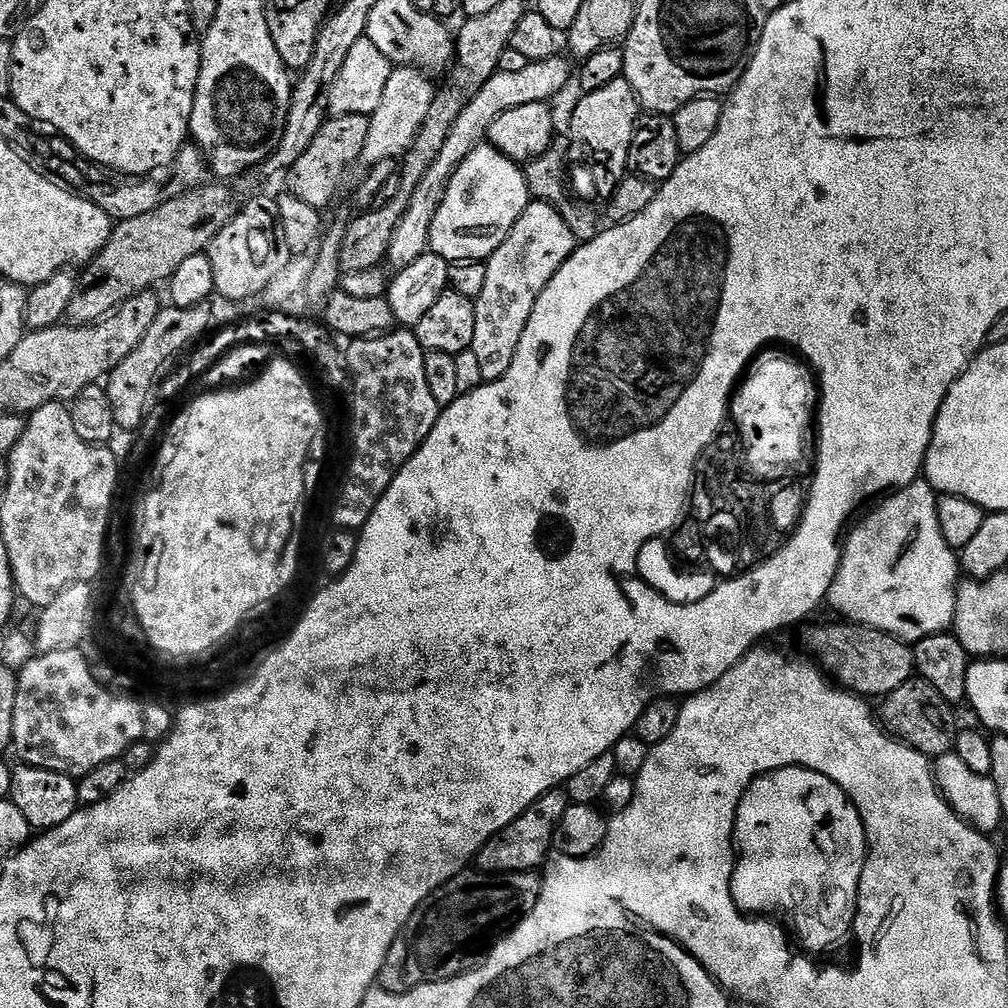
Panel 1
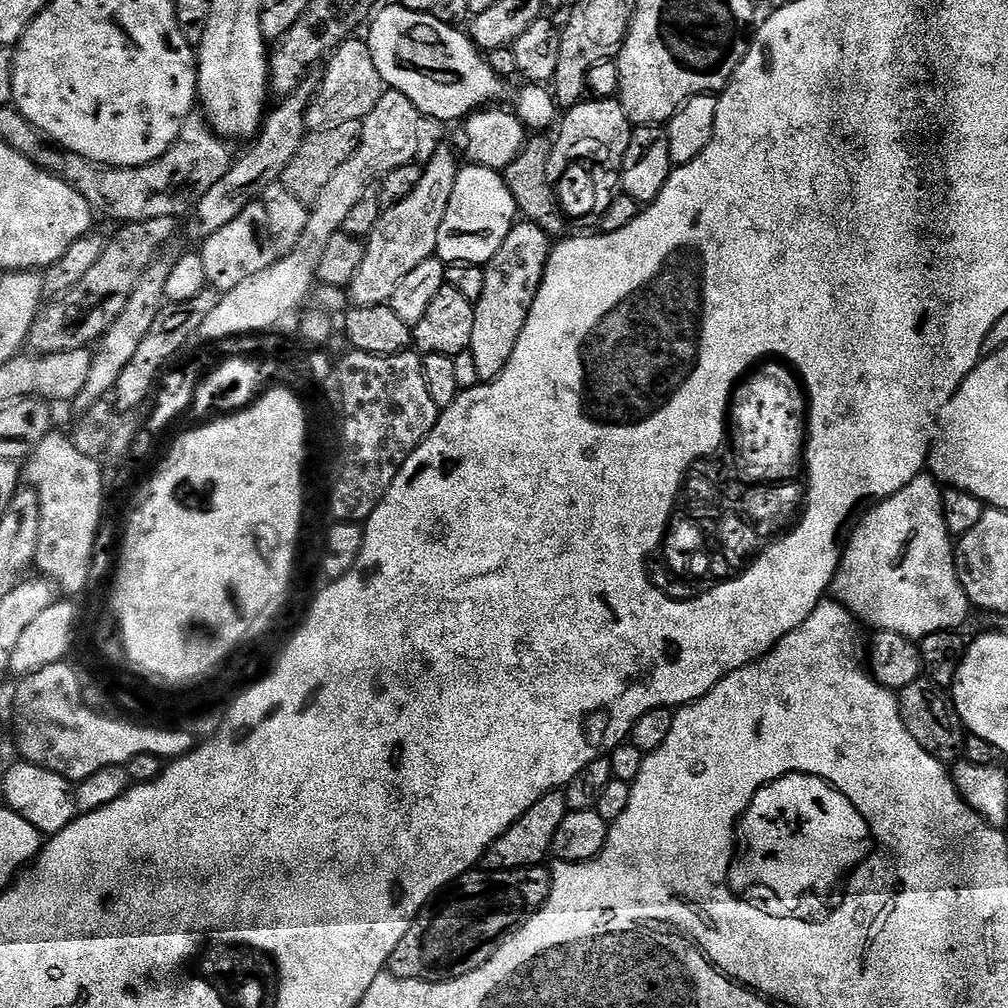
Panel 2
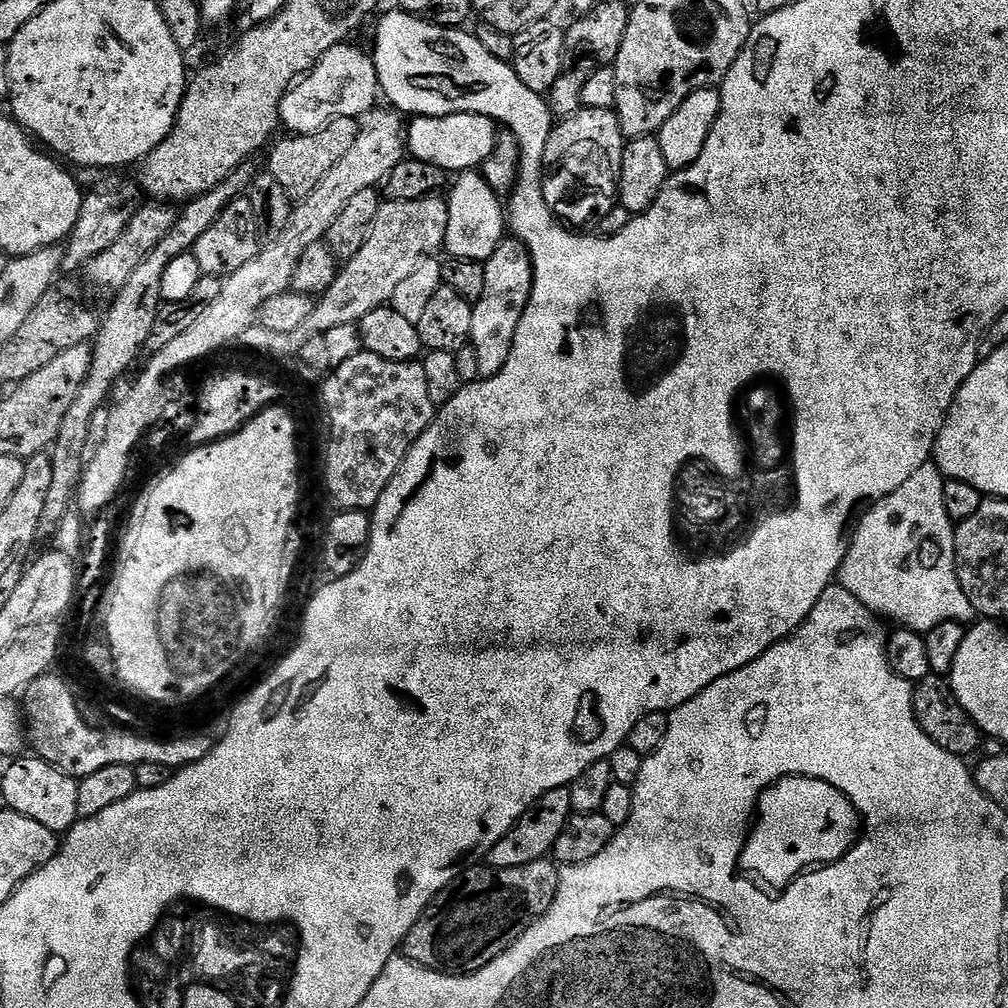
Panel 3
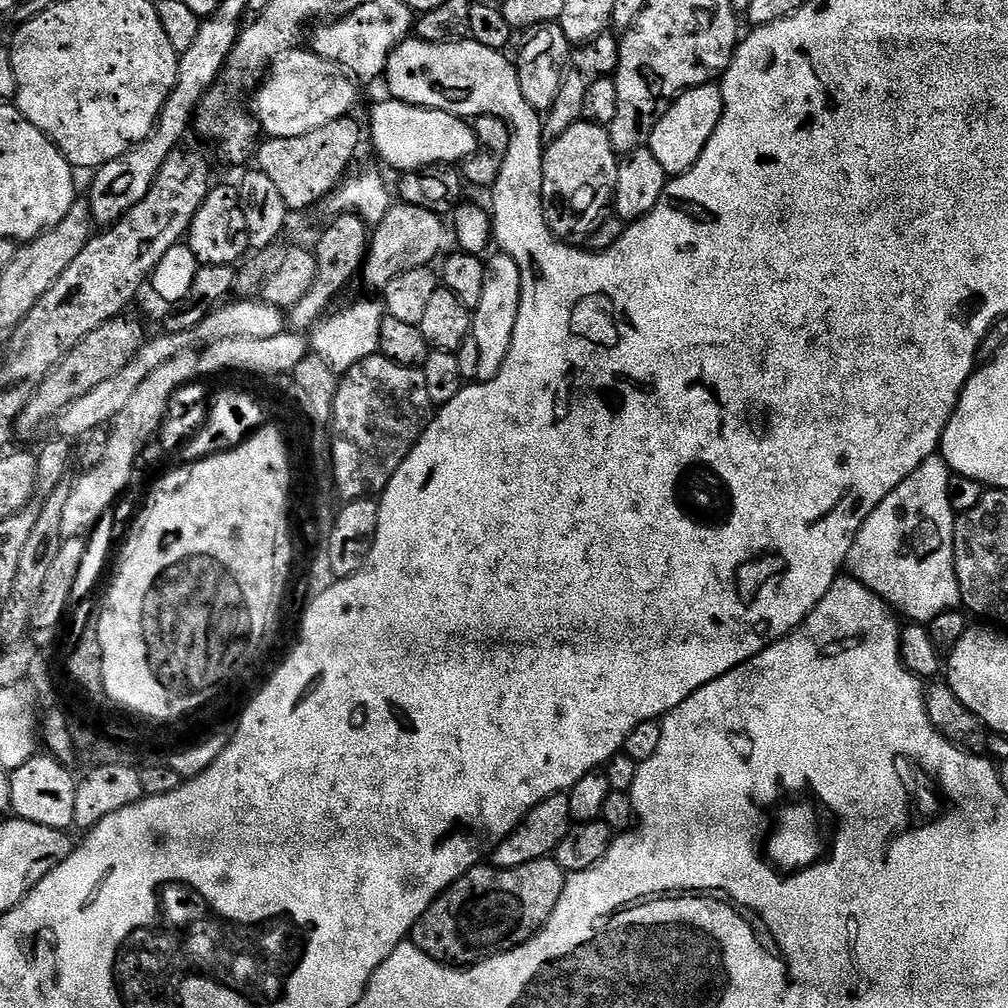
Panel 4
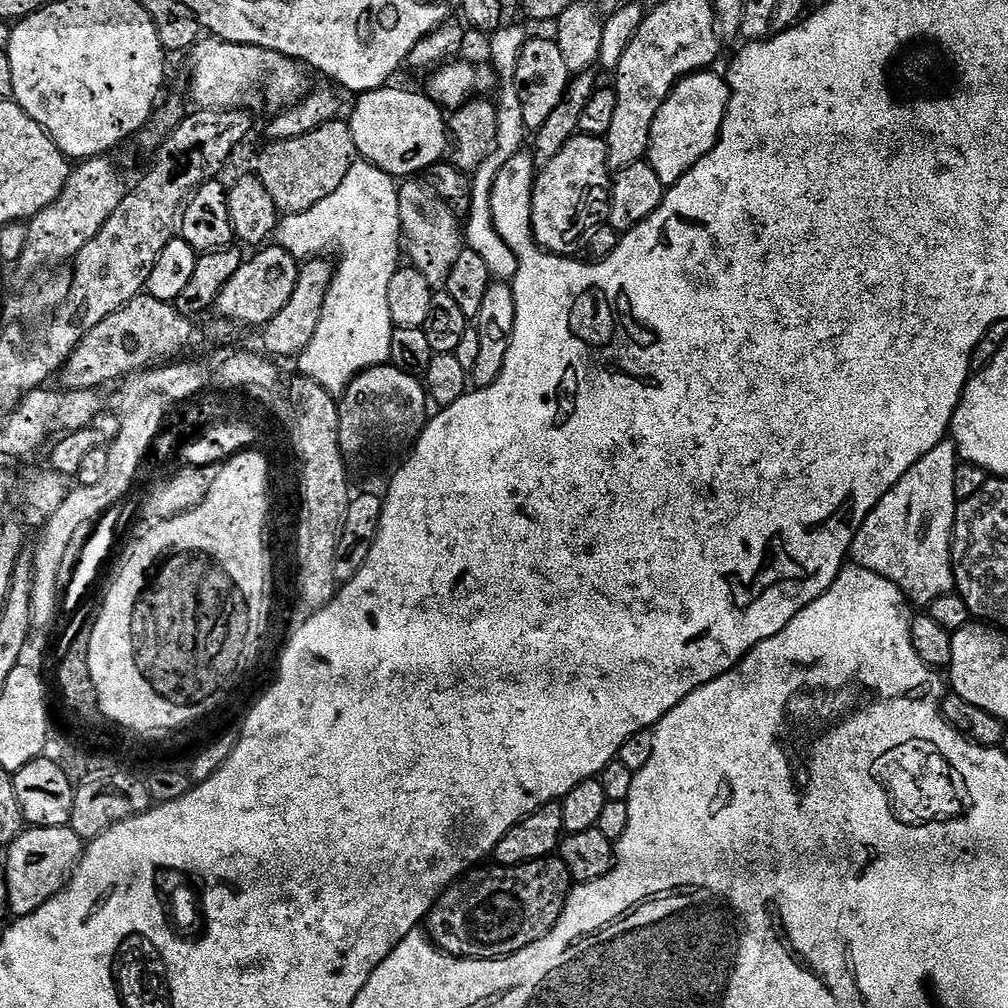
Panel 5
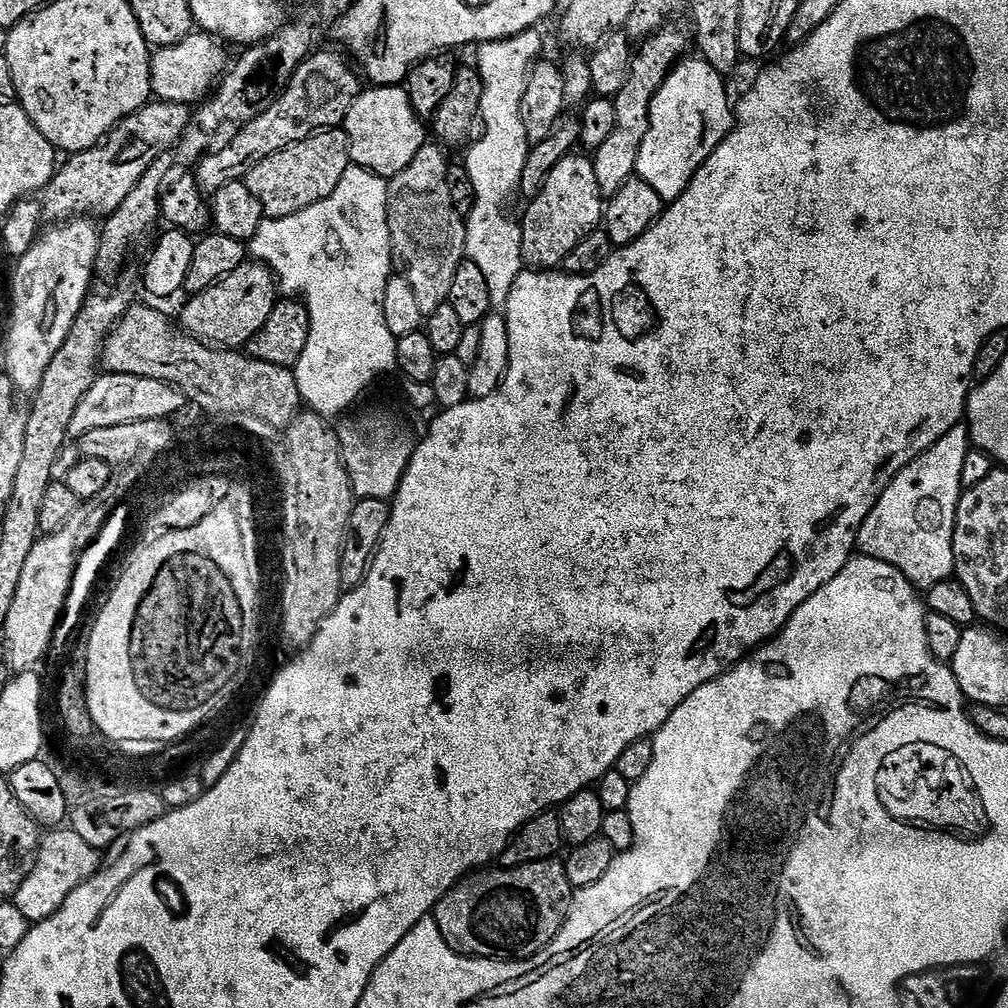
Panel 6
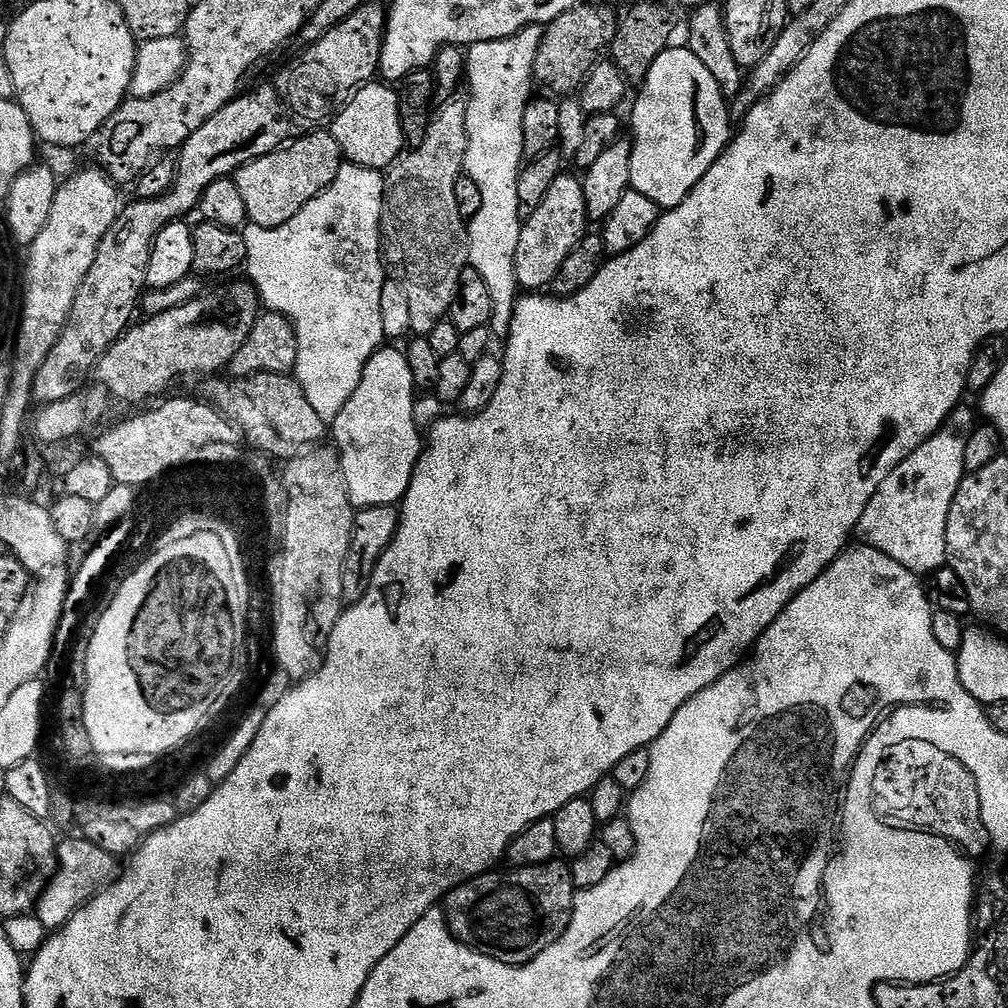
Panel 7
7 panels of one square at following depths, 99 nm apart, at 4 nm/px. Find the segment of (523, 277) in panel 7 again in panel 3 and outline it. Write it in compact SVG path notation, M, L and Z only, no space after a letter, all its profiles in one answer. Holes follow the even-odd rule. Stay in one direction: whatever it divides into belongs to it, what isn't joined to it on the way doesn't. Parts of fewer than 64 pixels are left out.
M581 108L572 116L563 117L553 127L550 138L546 142L546 154L544 155L544 197L546 206L550 206L557 220L573 229L580 230L583 224L599 225L600 219L610 210L617 207L618 189L620 187L620 158L622 145L626 137L620 128L620 118L611 108L606 110L594 110L593 108Z

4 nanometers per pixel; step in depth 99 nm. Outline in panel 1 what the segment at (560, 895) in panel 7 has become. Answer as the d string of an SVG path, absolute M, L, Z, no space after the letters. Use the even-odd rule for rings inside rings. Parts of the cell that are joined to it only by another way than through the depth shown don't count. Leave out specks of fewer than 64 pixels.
M468 870L448 881L445 887L433 892L425 903L414 910L398 938L394 938L378 977L379 987L385 992L411 992L420 984L449 980L452 976L461 976L469 968L475 968L497 940L511 932L525 913L534 910L540 897L541 883L541 877L535 871L481 874Z

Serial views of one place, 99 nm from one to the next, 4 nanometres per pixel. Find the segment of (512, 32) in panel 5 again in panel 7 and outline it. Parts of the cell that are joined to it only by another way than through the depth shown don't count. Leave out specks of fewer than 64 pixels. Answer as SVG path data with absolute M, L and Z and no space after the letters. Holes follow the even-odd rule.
M529 24L518 34L505 40L478 42L466 52L466 88L472 97L466 103L466 158L463 171L482 190L482 210L468 225L468 262L471 268L482 274L494 302L492 335L507 337L510 322L514 318L518 285L514 270L514 254L520 241L522 213L518 202L518 178L525 159L522 138L522 118L528 101L533 99L534 77L532 67L538 54L544 28Z

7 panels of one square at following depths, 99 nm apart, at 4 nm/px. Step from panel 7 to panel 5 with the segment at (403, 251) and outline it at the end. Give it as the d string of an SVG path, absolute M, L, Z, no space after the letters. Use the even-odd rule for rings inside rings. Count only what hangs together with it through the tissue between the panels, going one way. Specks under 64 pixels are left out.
M412 178L399 185L400 190L400 231L406 245L406 256L411 267L417 268L424 278L434 286L445 283L450 274L450 266L458 262L458 254L462 247L462 224L455 212L450 210L446 202L442 202L439 194L427 183L419 184L419 179Z

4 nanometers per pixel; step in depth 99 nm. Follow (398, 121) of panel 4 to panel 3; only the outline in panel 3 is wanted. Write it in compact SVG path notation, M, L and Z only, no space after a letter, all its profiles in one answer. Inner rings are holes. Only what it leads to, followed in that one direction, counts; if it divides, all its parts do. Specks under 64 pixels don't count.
M452 110L442 116L418 116L407 125L406 148L415 159L430 162L449 174L479 169L490 158L498 135L497 121L470 110Z

